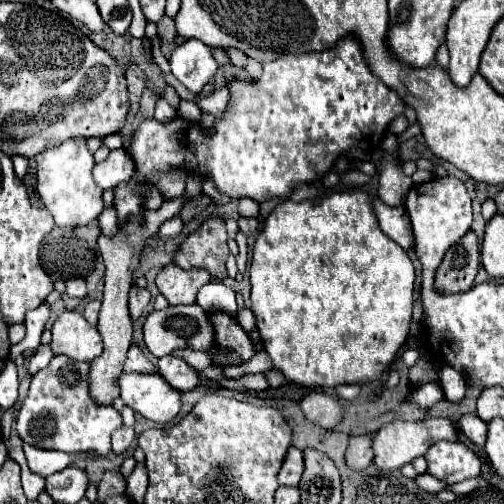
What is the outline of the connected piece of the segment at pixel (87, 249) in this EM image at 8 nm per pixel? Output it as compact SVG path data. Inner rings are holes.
M95 223L85 225L85 227L75 227L75 229L63 229L63 227L55 227L43 241L41 241L41 265L47 271L47 275L53 281L69 281L69 279L85 279L87 275L93 273L95 269L95 261L99 255L97 249L97 237L99 237L101 229Z

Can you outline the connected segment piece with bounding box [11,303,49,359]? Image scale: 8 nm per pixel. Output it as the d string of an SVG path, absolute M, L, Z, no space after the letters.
M41 303L37 309L27 313L27 319L25 319L27 335L21 343L11 347L11 359L17 359L21 353L25 353L29 349L35 349L39 345L39 339L41 339L41 333L45 329L45 325L47 325L47 319L49 319L49 305L47 303Z

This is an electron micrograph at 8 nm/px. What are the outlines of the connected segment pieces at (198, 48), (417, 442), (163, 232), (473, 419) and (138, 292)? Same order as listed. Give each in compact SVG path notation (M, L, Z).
M197 39L175 47L169 65L173 75L193 93L201 93L219 69L219 63L213 59L211 49Z
M431 417L423 421L393 421L389 425L383 425L377 433L373 433L373 451L375 459L373 463L381 469L397 469L407 463L411 463L417 457L423 457L431 445L437 441L455 441L457 439L457 427L451 419L445 417Z
M175 215L175 217L167 219L167 221L161 225L161 229L159 229L159 237L161 237L161 239L175 237L175 235L181 233L181 229L183 229L183 221L181 221L179 215Z
M463 415L459 421L461 433L475 445L483 447L487 439L487 423L481 421L477 415Z
M137 285L131 287L131 291L129 291L129 311L131 311L131 319L137 319L137 317L141 317L147 311L149 299L151 299L149 289L141 289Z

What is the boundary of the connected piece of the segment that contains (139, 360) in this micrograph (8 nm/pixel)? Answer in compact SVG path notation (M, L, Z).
M131 345L123 371L125 373L153 373L155 365L143 355L143 351L137 345Z

